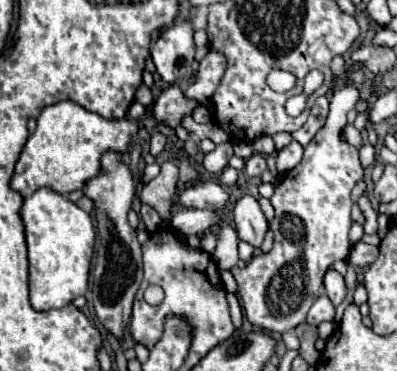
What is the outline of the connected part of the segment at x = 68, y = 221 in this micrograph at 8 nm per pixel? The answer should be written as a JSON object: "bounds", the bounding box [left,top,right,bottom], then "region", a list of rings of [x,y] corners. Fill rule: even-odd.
{"bounds":[22,187,96,311],"region":[[[42,187],[24,199],[22,221],[30,259],[30,305],[36,311],[50,311],[84,295],[88,291],[90,261],[96,241],[92,217],[62,193]]]}

